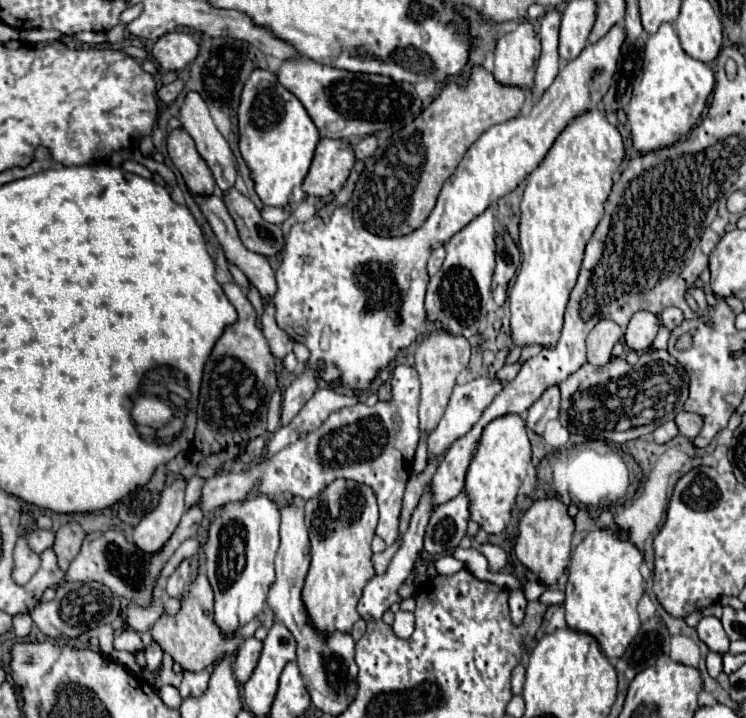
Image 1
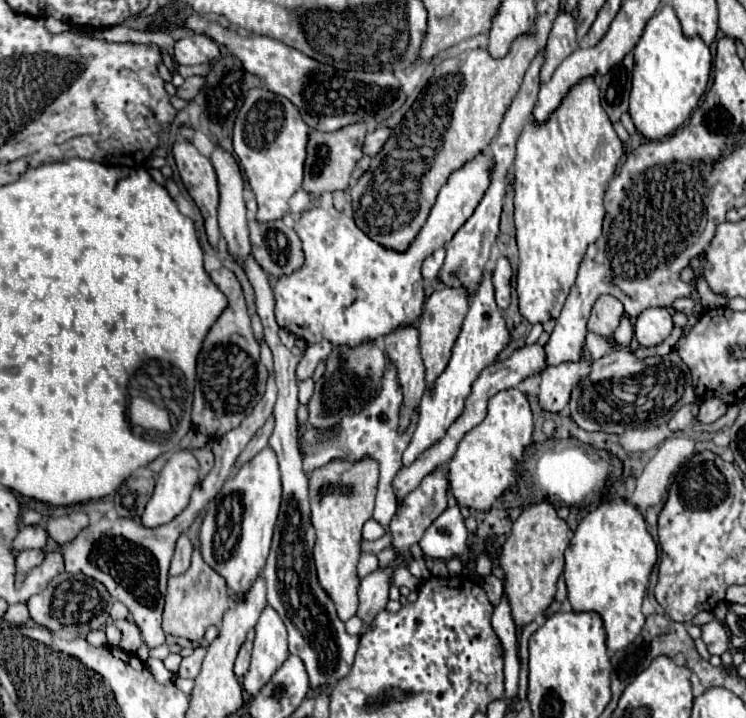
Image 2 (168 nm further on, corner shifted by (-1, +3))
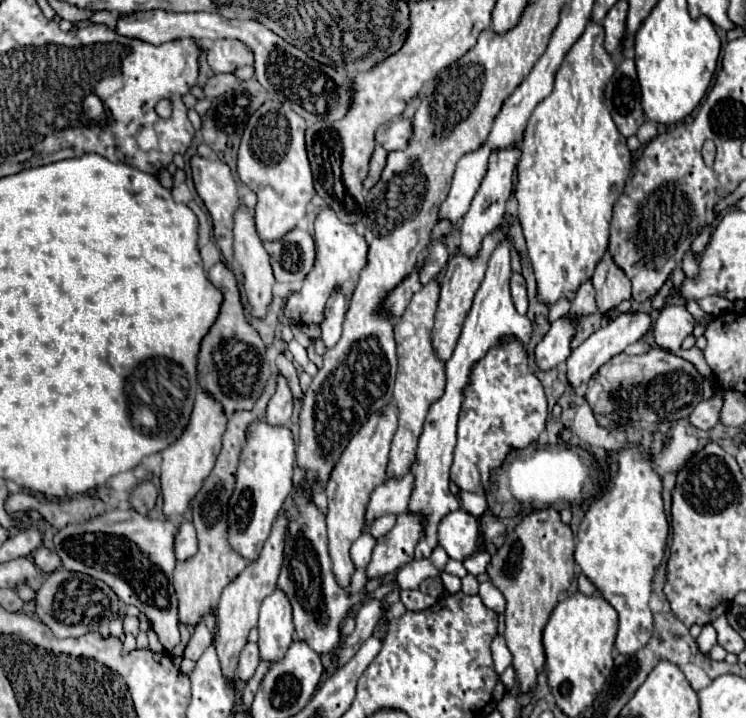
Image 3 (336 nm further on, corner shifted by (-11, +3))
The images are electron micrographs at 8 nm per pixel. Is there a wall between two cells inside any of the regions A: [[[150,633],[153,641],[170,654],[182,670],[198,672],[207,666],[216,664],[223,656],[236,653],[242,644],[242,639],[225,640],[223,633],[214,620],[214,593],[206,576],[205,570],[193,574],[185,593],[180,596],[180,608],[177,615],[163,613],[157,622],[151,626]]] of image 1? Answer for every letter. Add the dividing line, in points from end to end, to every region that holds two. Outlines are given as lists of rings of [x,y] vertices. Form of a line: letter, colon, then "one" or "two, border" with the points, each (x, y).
A: one

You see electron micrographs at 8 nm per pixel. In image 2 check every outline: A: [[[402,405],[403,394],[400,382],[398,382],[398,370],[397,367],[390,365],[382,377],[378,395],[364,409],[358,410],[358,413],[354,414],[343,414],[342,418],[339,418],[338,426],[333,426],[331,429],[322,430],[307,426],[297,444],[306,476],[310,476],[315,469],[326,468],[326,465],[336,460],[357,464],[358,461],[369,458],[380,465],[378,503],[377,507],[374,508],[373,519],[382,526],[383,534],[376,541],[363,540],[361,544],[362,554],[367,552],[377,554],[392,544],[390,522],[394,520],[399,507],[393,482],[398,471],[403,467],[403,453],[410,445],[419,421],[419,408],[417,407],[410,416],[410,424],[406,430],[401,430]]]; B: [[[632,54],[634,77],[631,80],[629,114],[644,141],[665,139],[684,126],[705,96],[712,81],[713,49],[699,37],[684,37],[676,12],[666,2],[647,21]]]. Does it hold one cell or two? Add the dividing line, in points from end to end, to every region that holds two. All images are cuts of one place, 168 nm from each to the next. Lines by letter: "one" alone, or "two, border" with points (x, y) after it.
A: one
B: one

